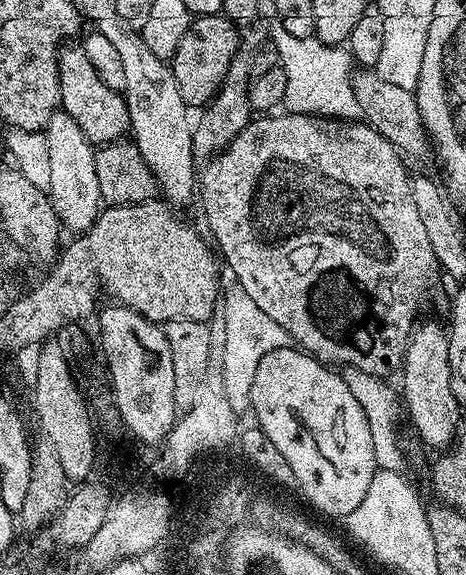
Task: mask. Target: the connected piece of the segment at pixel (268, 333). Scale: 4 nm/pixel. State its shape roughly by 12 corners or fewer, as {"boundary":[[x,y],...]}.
{"boundary":[[234,291],[223,378],[238,414],[249,409],[255,367],[291,338],[249,296]]}

